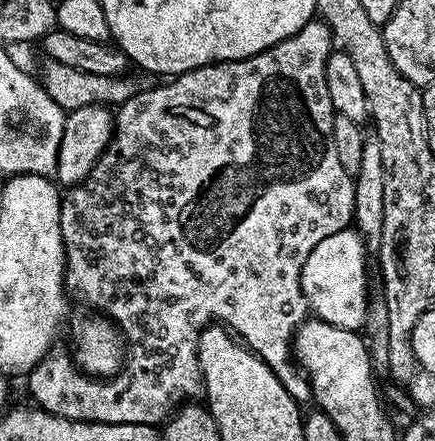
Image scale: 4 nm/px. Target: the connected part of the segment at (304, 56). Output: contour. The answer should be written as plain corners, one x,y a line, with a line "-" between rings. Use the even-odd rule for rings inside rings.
312,21
308,25
304,25
304,29
300,29
300,33
296,33
292,37
288,37
284,41
280,41
276,45
272,45
268,49
264,49
260,53
256,53
247,59
233,59
227,63
209,63
207,67
197,67
191,71
186,71
182,75
175,75
163,87
150,87
147,89
139,89
132,98
124,101
117,108
114,116
114,136
110,138
110,143
104,149
104,153
96,161
96,165
90,170
90,175
83,183
73,184
69,188
70,192
65,192
62,208
60,209
60,233
64,237
64,249
66,250
66,286
71,292
74,291
87,303
88,306
94,307
95,312
101,313
105,318
109,319
115,327
122,333
124,340
124,362
119,367
115,375
109,377
91,377
82,371
77,363
69,354
57,355
51,353
42,358
35,367
25,376
26,387
30,390
30,395
35,404
41,407
42,410
59,415
60,417
68,417
72,421
84,421
85,423
135,423
136,425
158,425
163,422
175,410
176,405
183,401
194,401
203,394
202,386
202,366
198,363
198,337
205,327
221,325
229,329
237,338
241,339
254,354
259,355
264,361
264,365
268,365
268,369
272,369
272,373
276,373
276,377
280,377
280,385
284,385
284,389
288,389
288,393
293,397
299,405
309,404
313,400
314,394
310,388
310,379
306,372
298,366
293,354
292,344
294,335
298,331
299,325
306,322
308,318
308,304
302,288
302,266
304,261
308,261
308,253
312,249
316,249
316,245
320,245
320,241
324,241
324,237
332,237
332,233
340,233
347,230
351,226
354,217
354,180
344,169
344,165
340,165
340,157
336,157
336,145
332,145
332,121
334,120
334,106
332,105
332,97
328,97
328,81
324,81
324,65
328,65
328,57
332,50
332,36
329,27
321,21

